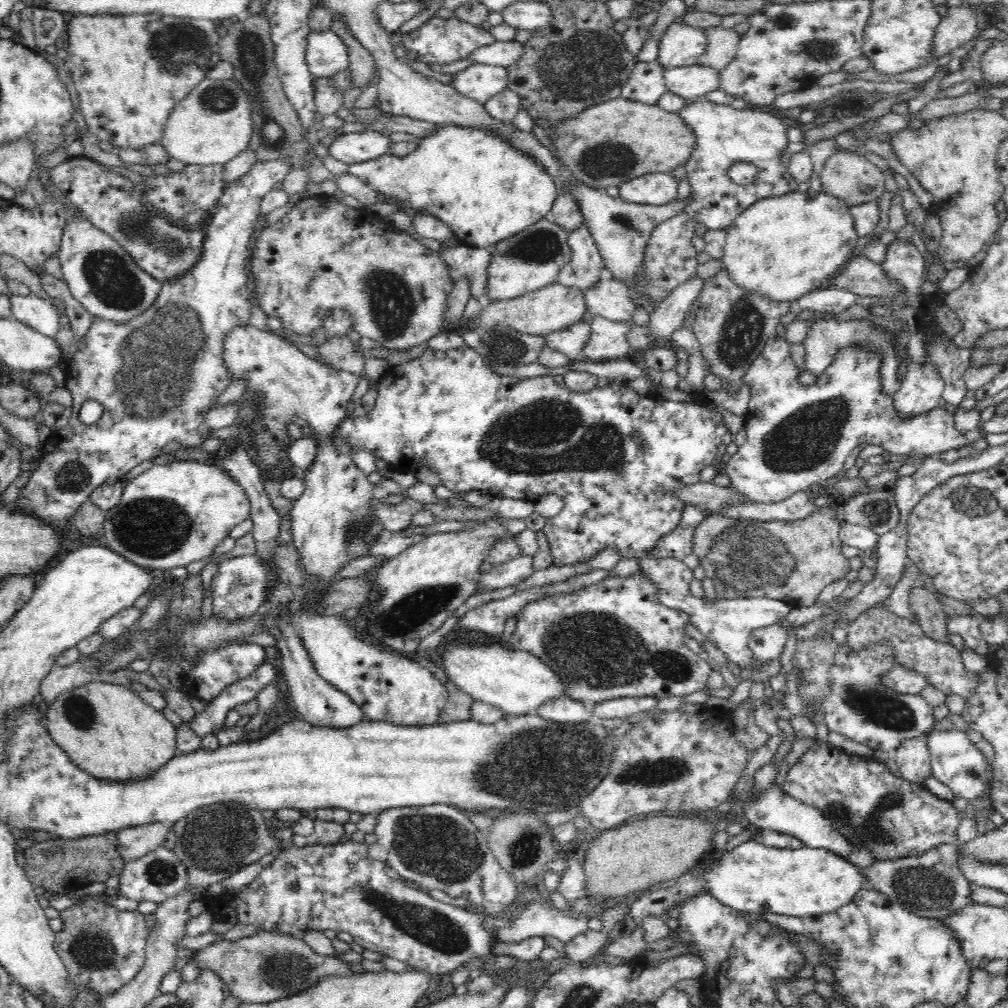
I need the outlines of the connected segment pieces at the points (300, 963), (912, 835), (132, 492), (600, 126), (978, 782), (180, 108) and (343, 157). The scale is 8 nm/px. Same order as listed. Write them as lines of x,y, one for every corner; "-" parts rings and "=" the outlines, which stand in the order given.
258,932
238,940
219,940
216,943
193,952
191,960
201,970
213,970
229,986
232,996
240,998
244,1004
269,1003
273,1000
294,996
315,985
323,976
344,975
350,976
356,973
358,966
353,966
338,957
337,952
333,956
325,956
316,953
303,939
284,934
282,932
=
816,739
809,751
790,768
781,786
795,800
816,808
854,847
868,849
876,860
916,858
939,844
958,845
957,830
961,820
952,802
940,800
922,785
893,776
876,758
850,756
=
172,461
170,464
155,465
144,471
137,477
125,482
124,492
120,504
117,504
110,511
105,513
105,534
108,540
108,547
114,552
126,557
130,562
141,567
163,568
164,570
176,568
176,566
188,566
192,562
210,558
214,549
230,534
232,528
249,518
251,504
245,490
235,481
219,464
208,465
204,461
=
621,96
586,108
546,129
557,156
572,175
592,188
620,186
648,173
672,173
690,158
696,135
681,115
658,104
644,104
=
932,729
926,735
933,777
948,786
955,798
964,798
964,800
970,801
984,796
989,789
989,783
991,783
991,777
988,776
990,768
984,754
966,736
966,731
=
233,78
226,80
201,80
172,109
165,122
162,138
159,143
167,150
170,157
181,160
185,165
191,164
223,164
230,162
245,148
249,148
252,136
251,100
244,92
244,85
238,84
=
367,130
342,133
329,139
328,143
330,156
349,165
388,153
392,140
388,135

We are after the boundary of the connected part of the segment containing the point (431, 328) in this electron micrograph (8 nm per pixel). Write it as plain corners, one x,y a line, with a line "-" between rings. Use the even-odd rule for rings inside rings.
309,197
298,202
284,217
274,224
268,225
256,235
248,260
248,272
250,273
250,285
254,292
254,299
262,308
262,311
267,314
268,319
280,319
283,323
282,327
292,334
310,336
316,329
323,327
324,322
334,308
342,308
350,313
354,331
362,337
368,337
376,341
377,345
384,345
386,348
396,350
408,350
412,346
418,346
424,342
428,343
428,340
441,334
444,329
444,312
448,308
446,300
448,300
448,294
454,288
454,281
452,281
448,266
444,265
439,251
431,250
422,245
409,234
400,231
386,216
370,211
366,205
363,208
356,209
340,203
338,208
340,208
340,212
336,208
322,210
318,206
318,200

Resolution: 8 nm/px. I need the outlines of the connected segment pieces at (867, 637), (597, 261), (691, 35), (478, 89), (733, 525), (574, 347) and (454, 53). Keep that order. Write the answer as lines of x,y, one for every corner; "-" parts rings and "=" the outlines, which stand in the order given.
878,602
859,614
852,623
849,624
848,648
852,651
866,649
868,645
874,643
890,643
896,663
904,665
928,678
928,684
934,688
942,690
946,695
958,694
964,699
972,696
976,686
980,684
978,673
970,672
962,663
963,658
959,650
950,643
930,640
919,623
910,621
904,617
899,617
895,613
888,611
882,606
883,602
=
586,223
575,228
568,238
573,256
569,264
560,270
555,283
586,291
606,274
605,262
=
680,22
672,23
660,37
657,62
664,66
664,68
672,69
699,65
700,56
704,54
706,45
707,40
704,28
694,28
=
472,64
470,68
453,74
449,85
460,94
485,103
507,87
508,72
490,64
=
831,503
830,510
818,508
814,514
800,520
758,521
721,514
709,514
696,527
693,534
693,553
699,558
706,577
713,580
717,598
768,597
781,600
792,607
810,606
816,603
823,588
844,579
850,572
850,562
841,552
839,505
=
582,320
579,324
552,332
544,338
548,348
562,352
573,361
576,358
581,359
580,352
585,348
590,336
591,326
=
432,16
426,23
413,31
406,32
404,36
402,36
402,44
405,46
406,50
417,54
416,62
424,62
430,67
432,64
444,64
446,66
446,64
452,64
452,62
457,62
458,60
468,59
467,56
472,54
477,48
488,46
496,41
496,37
492,35
492,32
483,29
482,26
476,26
470,22
460,20
458,17
444,19
440,16

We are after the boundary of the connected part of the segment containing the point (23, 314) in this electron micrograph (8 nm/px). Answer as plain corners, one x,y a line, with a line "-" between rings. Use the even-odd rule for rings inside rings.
31,294
29,296
12,295
10,303
12,304
12,316
25,326
54,338
62,330
60,316
52,302

